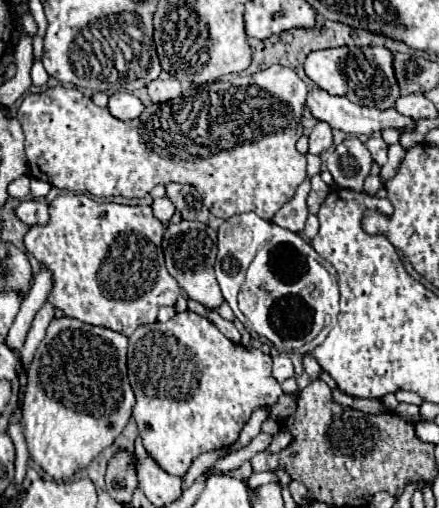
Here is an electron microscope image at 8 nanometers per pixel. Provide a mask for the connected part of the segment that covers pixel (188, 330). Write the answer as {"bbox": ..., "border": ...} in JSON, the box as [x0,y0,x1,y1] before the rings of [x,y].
{"bbox":[128,310,282,476],"border":[[[190,310],[178,312],[166,324],[154,322],[134,330],[128,346],[128,380],[136,394],[132,416],[146,452],[162,470],[176,476],[184,476],[202,452],[232,446],[252,410],[258,406],[274,406],[282,396],[282,388],[272,376],[270,356],[228,340],[212,322]]]}

